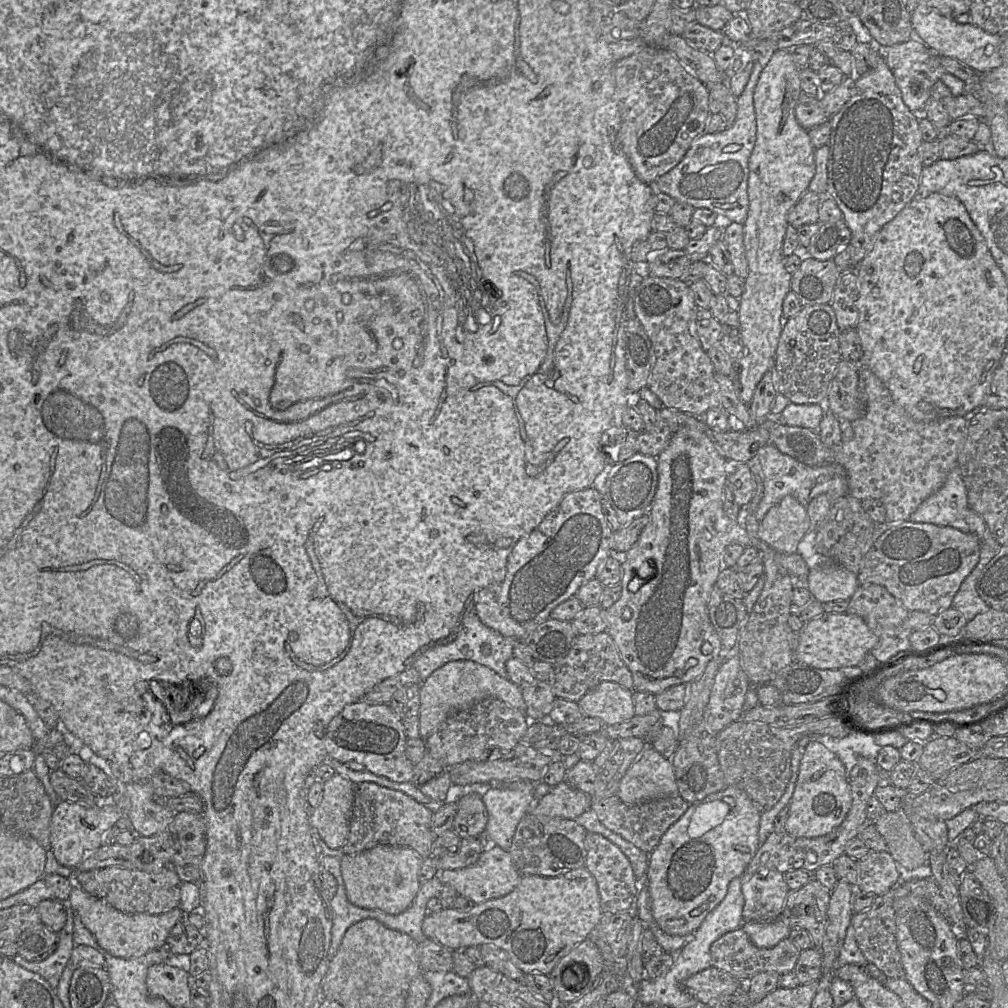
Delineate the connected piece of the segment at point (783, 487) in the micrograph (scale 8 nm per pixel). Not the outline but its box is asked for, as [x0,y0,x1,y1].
[755,444,848,522]

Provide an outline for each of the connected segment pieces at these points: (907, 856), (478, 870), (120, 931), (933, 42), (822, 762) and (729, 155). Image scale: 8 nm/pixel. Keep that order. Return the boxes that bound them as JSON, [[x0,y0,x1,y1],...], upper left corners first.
[[874,809,928,880],[439,845,521,904],[69,885,187,959],[911,6,1003,73],[786,741,852,838],[653,55,770,223]]

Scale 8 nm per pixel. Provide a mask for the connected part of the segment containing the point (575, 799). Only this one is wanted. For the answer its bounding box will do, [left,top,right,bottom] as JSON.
[530,781,592,820]

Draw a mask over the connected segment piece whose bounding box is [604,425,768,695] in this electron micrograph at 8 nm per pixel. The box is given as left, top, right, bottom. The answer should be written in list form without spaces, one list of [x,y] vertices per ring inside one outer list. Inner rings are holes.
[[[687,425],[681,426],[669,445],[656,458],[658,486],[648,511],[649,521],[638,541],[626,552],[625,561],[621,564],[622,592],[619,599],[611,607],[604,609],[605,631],[614,640],[623,662],[631,671],[633,690],[653,695],[671,686],[691,683],[698,679],[707,664],[725,652],[711,624],[707,605],[712,589],[724,567],[723,554],[727,546],[737,543],[745,548],[758,549],[758,544],[768,545],[758,536],[750,536],[741,525],[741,519],[731,518],[724,511],[723,490],[728,483],[727,460],[704,432]],[[635,577],[643,582],[636,591],[631,591],[628,585]],[[626,606],[632,610],[632,617],[628,621],[622,618],[622,610]],[[704,643],[712,646],[711,654],[704,655],[701,652]],[[690,658],[695,658],[697,664],[688,666]]]

